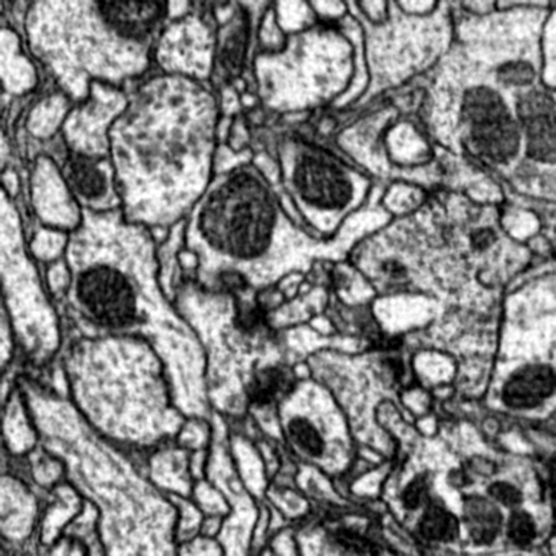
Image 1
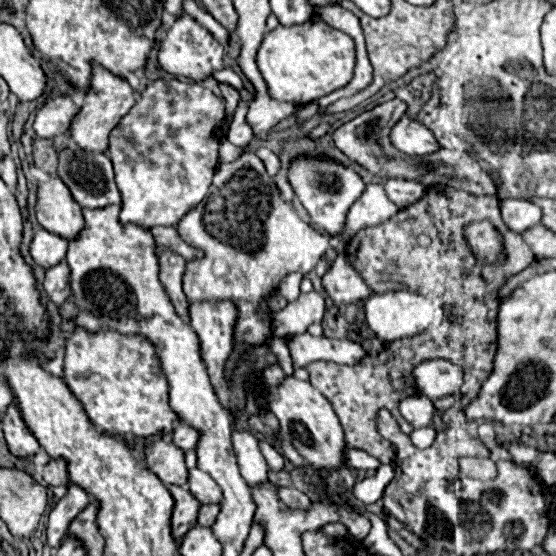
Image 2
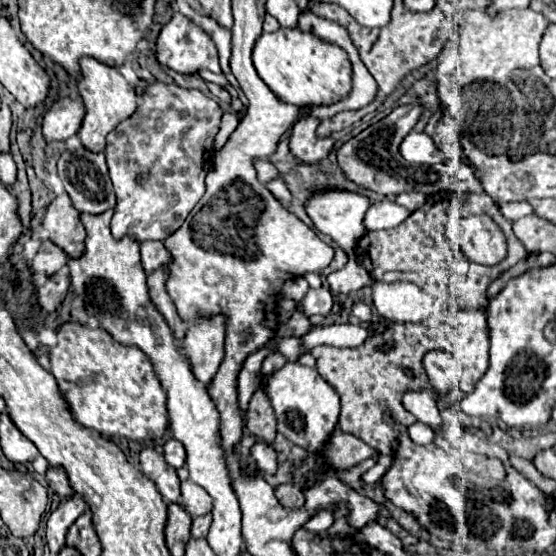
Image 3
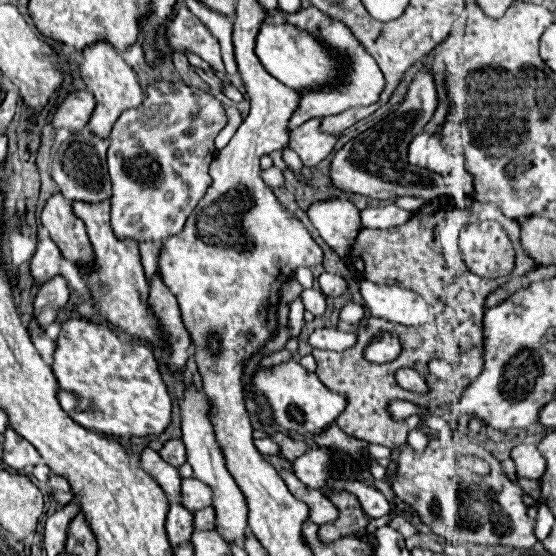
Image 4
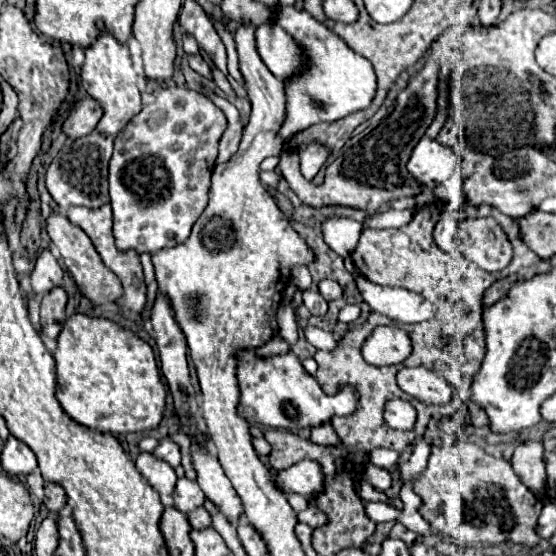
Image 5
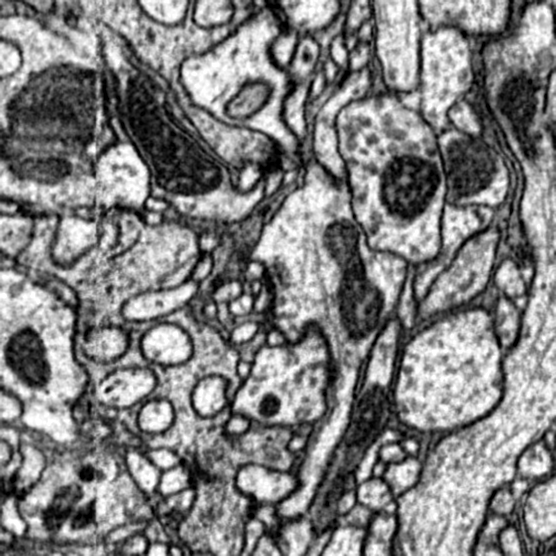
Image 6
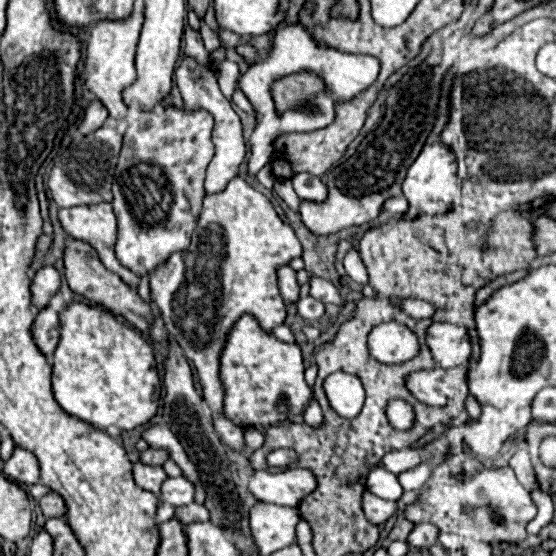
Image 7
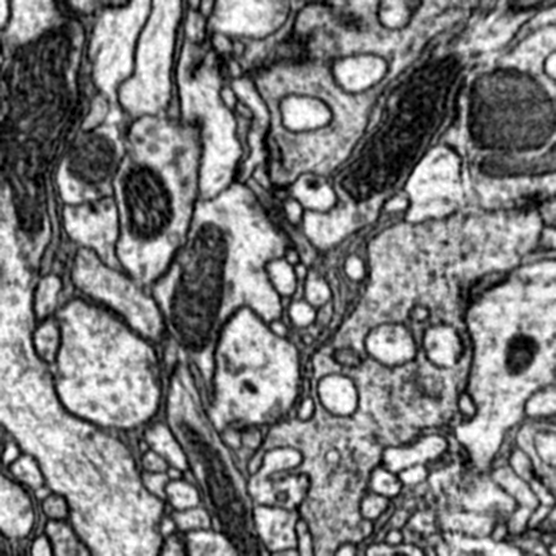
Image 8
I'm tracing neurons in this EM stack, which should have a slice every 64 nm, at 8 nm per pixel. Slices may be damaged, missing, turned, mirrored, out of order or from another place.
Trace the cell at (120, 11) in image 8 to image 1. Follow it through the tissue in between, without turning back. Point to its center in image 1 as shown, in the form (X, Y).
(86, 129)

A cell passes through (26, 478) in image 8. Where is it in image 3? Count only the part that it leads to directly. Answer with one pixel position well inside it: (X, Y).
(19, 448)

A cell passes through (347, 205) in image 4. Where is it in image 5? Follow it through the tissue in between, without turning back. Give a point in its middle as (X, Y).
(343, 235)

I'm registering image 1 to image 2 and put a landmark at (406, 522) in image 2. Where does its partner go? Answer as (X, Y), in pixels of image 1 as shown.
(407, 517)

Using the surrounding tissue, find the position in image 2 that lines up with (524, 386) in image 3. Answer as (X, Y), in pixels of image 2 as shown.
(525, 388)

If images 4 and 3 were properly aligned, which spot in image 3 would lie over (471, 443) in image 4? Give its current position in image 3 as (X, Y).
(479, 443)

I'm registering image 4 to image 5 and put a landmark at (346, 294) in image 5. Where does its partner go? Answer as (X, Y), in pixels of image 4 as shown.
(345, 292)

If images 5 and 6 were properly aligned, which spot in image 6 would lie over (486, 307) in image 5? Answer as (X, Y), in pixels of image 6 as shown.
(69, 307)

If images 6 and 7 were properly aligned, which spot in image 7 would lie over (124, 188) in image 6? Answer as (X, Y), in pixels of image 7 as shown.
(431, 188)

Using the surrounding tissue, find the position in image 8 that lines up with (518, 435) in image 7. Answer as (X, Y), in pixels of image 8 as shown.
(516, 433)

